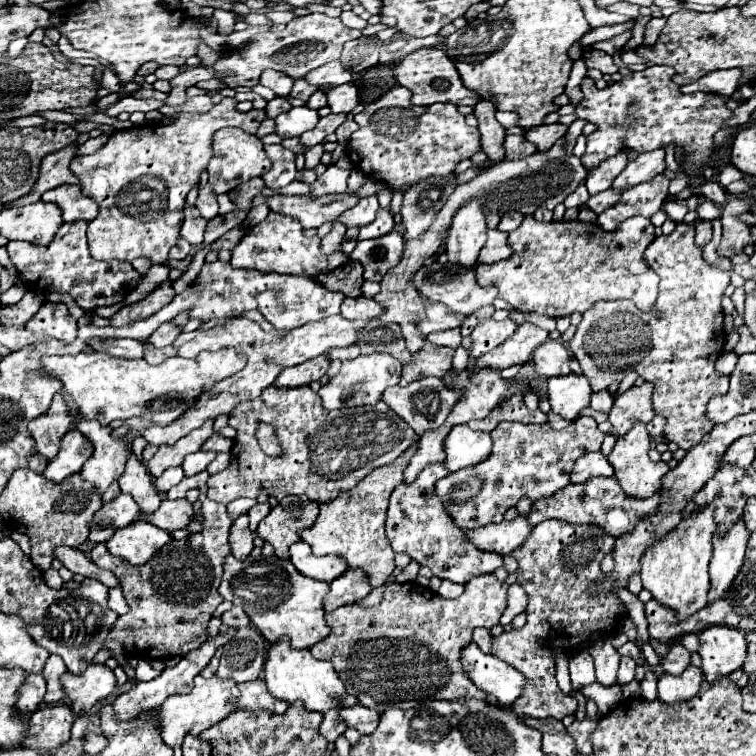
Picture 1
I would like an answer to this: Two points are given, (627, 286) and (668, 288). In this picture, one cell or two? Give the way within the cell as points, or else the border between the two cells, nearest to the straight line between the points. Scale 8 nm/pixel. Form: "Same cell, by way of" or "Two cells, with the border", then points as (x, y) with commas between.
Two cells, with the border (604, 301), (628, 299), (634, 302), (639, 309), (651, 311), (658, 297), (660, 278), (648, 266), (648, 261), (645, 260)

